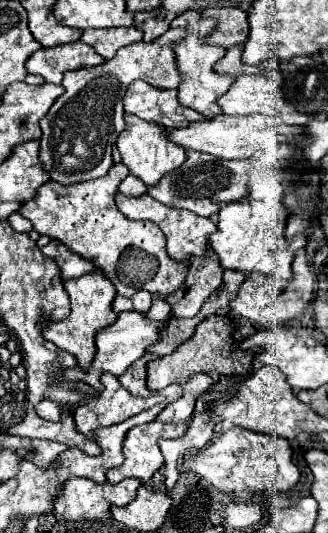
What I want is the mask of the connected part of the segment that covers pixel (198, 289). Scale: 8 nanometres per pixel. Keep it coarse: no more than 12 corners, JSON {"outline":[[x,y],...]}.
{"outline":[[216,253],[188,259],[186,281],[168,295],[172,317],[194,317],[222,283]]}

